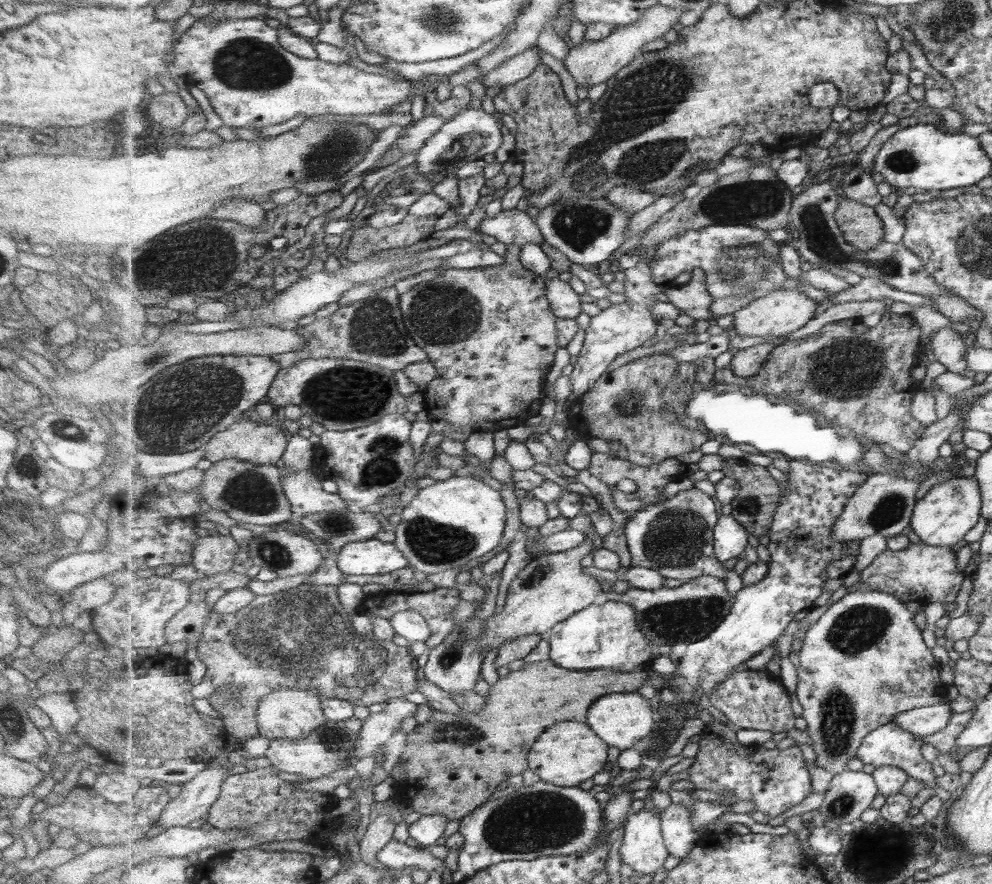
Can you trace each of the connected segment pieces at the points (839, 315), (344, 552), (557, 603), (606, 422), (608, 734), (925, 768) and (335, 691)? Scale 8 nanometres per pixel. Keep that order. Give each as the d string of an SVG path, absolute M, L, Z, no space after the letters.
M850 301L837 303L836 305L828 305L827 309L819 312L801 330L796 330L791 334L786 334L786 336L781 337L786 337L787 339L785 341L804 339L812 334L818 334L827 324L869 316L872 312L878 312L884 316L887 310L885 310L883 301Z
M369 539L346 544L337 555L338 569L344 574L389 574L411 567L407 556L395 543Z
M586 538L586 541L583 544L580 544L580 546L577 546L577 548L573 548L573 550L567 550L567 552L561 552L561 553L551 553L551 554L542 554L541 556L537 556L537 557L533 557L532 561L523 568L523 570L521 570L521 572L519 572L519 576L517 576L517 578L515 578L515 580L513 580L513 582L511 582L511 586L509 586L509 594L507 594L507 602L505 602L505 608L503 608L503 612L499 612L499 614L493 614L492 617L489 617L487 619L487 624L485 624L485 628L483 628L483 638L481 638L481 647L480 650L482 650L482 654L484 655L484 659L485 659L485 654L487 654L491 649L495 649L495 647L503 647L503 645L507 644L507 642L510 642L511 639L515 639L516 637L523 637L523 636L527 636L527 635L531 635L531 634L543 634L543 636L548 636L548 634L552 631L552 629L556 626L559 625L559 623L567 621L567 619L571 619L573 617L573 615L575 615L576 613L579 613L581 610L586 610L589 606L595 605L597 602L601 601L601 595L602 590L601 590L601 584L599 584L599 582L597 582L597 578L593 578L593 576L589 576L587 574L583 574L583 566L581 566L581 562L583 562L583 556L587 556L587 554L593 554L595 552L595 544L593 544L593 542L595 542L595 540L593 540L593 538Z
M663 352L606 372L590 391L571 403L567 410L569 426L580 435L602 438L608 444L618 440L628 451L628 459L639 466L651 466L685 452L701 451L711 434L683 426L677 413L661 399L662 394L680 383L679 364L673 356Z
M620 691L619 693L607 694L599 701L595 702L589 710L587 724L609 745L620 750L633 748L639 740L647 738L656 730L658 721L653 719L657 714L651 710L651 702L643 698L641 694L630 691Z
M889 723L875 729L871 734L868 734L859 747L858 758L865 764L871 764L875 768L882 766L896 766L902 768L907 774L918 781L925 783L927 788L935 788L935 795L943 800L949 800L950 793L947 790L941 789L935 782L935 774L931 767L933 762L927 762L921 754L921 746L925 740L919 735L913 734L911 731L905 730L897 723Z
M303 584L270 596L257 595L248 608L238 612L220 614L209 612L201 639L196 643L196 654L206 666L206 673L216 686L209 696L209 705L221 713L226 732L236 739L247 740L260 734L256 720L261 699L281 687L314 686L321 698L346 699L353 705L368 707L387 704L393 698L416 692L423 679L417 657L408 646L397 646L392 641L378 641L374 636L359 635L351 623L351 612L343 605L337 586L312 586Z

